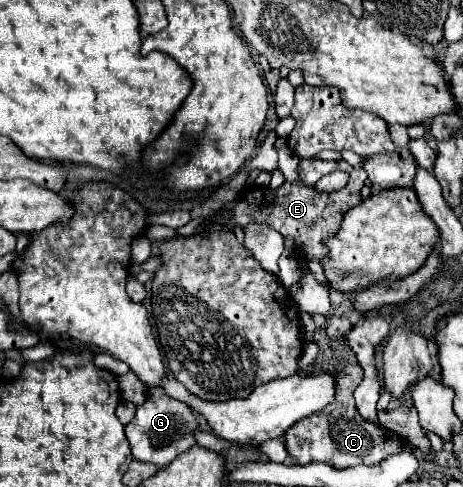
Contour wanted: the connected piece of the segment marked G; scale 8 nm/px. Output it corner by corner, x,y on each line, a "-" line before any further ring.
159,387
149,389
149,397
141,407
137,407
135,419
129,425
125,425
125,435
131,443
133,457
137,461
147,461
157,467
165,467
179,453
193,447
193,431
197,431
197,419
191,415
191,409
185,403
167,397

